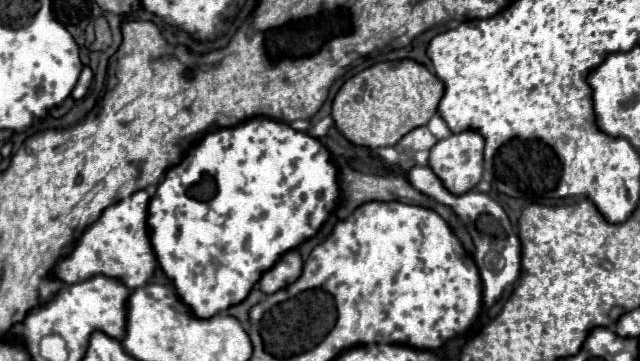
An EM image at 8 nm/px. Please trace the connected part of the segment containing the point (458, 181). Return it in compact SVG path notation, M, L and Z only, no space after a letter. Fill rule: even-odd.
M464 131L438 141L430 149L430 167L444 183L444 187L454 195L464 195L472 191L482 179L484 165L484 137L478 131Z

